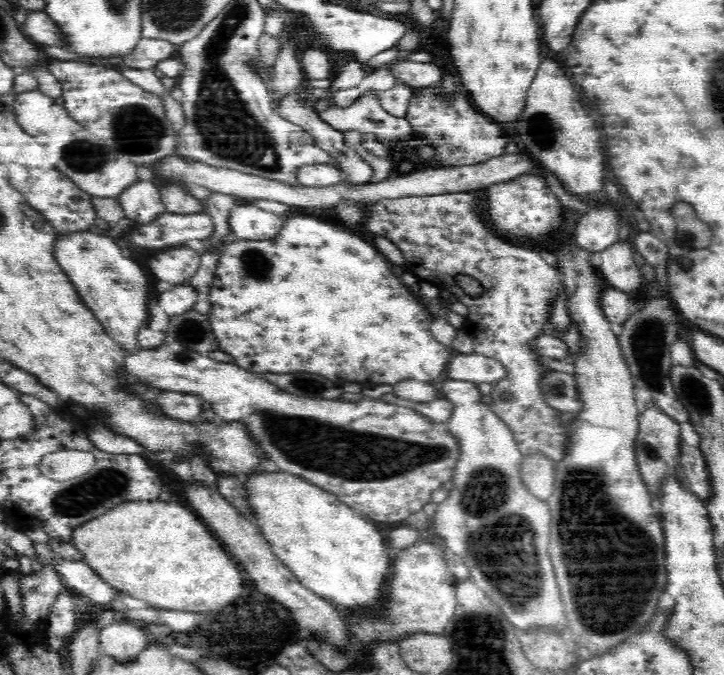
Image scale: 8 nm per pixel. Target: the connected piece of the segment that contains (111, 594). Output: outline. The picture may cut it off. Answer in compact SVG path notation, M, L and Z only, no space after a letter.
M61 559L55 564L55 570L65 583L64 587L81 593L96 604L106 605L114 599L120 599L120 592L100 579L84 560Z

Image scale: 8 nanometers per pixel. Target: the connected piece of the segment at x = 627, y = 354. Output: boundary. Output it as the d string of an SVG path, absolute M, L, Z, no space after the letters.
M666 296L652 298L644 303L642 308L632 307L626 322L622 322L622 330L618 342L628 369L632 373L634 392L639 408L644 407L644 402L653 401L653 404L664 414L672 417L676 422L690 422L690 413L678 400L671 379L672 361L670 360L670 345L674 338L680 336L676 312Z

